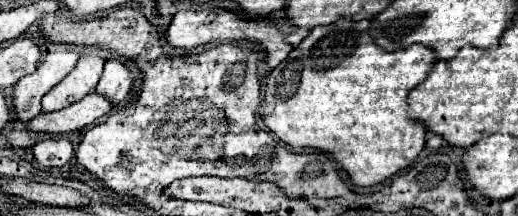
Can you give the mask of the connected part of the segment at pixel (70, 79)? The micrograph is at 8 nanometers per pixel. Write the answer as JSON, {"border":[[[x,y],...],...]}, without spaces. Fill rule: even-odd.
{"border":[[[80,57],[76,67],[52,89],[42,97],[42,111],[60,111],[76,101],[80,101],[84,95],[92,93],[98,85],[100,73],[104,67],[104,59],[100,57]]]}

